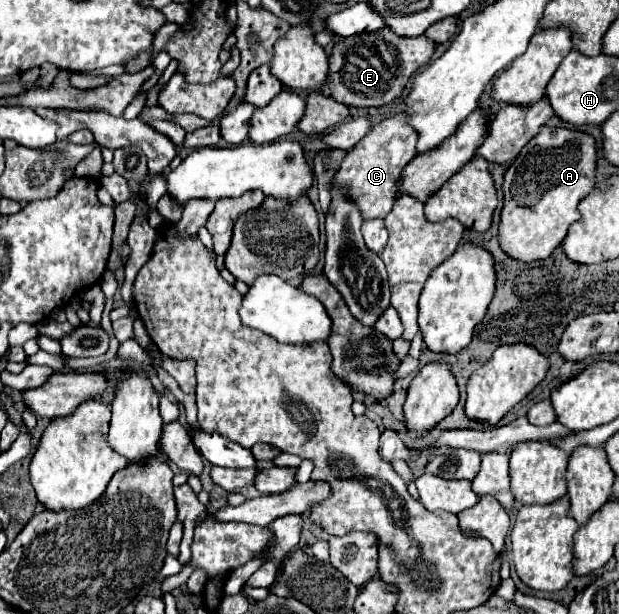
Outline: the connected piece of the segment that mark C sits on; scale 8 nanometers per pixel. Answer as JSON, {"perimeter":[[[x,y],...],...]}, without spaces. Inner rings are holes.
{"perimeter":[[[405,111],[395,113],[383,121],[379,121],[343,159],[341,169],[337,171],[333,185],[347,185],[349,195],[359,203],[359,209],[363,213],[363,219],[379,217],[383,219],[399,191],[399,181],[403,175],[403,169],[407,163],[417,155],[417,131],[409,125],[409,117]]]}

